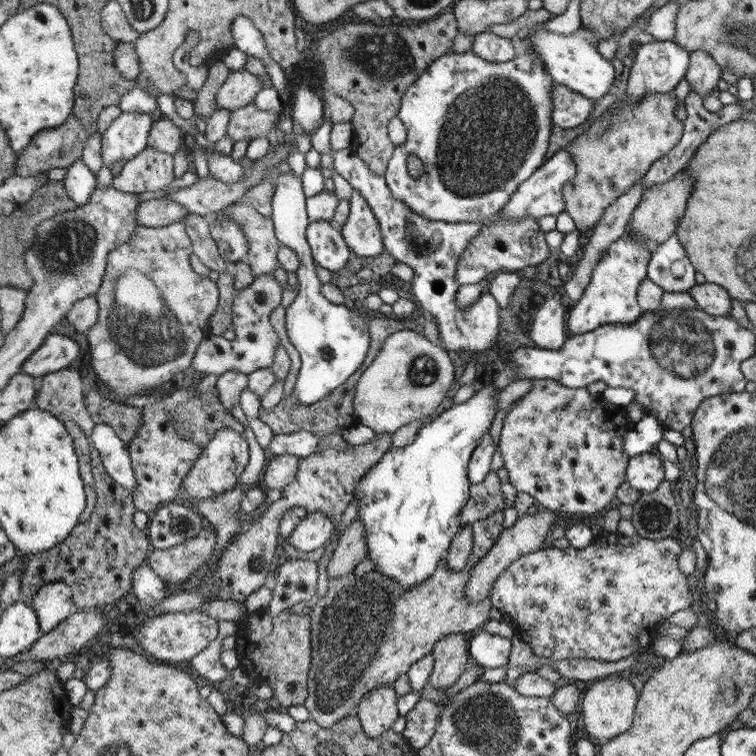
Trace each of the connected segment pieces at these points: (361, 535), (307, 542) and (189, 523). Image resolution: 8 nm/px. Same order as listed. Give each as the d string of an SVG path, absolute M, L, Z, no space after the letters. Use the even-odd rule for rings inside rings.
M357 516L341 534L339 534L339 546L333 550L333 558L329 558L327 564L327 576L339 578L351 574L357 566L365 564L369 554L367 544L367 528L365 522Z
M313 510L307 512L307 516L297 524L295 532L283 542L291 542L301 552L311 552L323 548L323 544L329 542L329 538L335 532L333 528L335 528L335 520L331 520L325 512Z
M181 502L161 504L157 512L149 514L145 534L149 536L151 550L169 550L205 528L205 520L197 510Z

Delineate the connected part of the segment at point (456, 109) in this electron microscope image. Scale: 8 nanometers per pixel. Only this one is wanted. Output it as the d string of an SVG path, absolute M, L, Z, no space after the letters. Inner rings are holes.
M525 44L521 54L515 54L511 60L507 62L491 62L481 58L479 54L475 54L473 50L467 52L447 52L445 56L439 56L425 72L419 74L419 78L405 90L405 94L401 96L401 108L397 110L397 118L401 120L403 128L405 128L405 142L401 146L395 146L395 154L391 156L387 170L385 170L385 182L393 194L393 198L403 200L411 210L415 210L417 214L433 220L433 222L447 222L447 224L479 224L485 222L489 218L495 218L511 200L511 196L517 192L517 188L533 174L537 172L543 160L543 154L547 152L547 144L549 144L549 136L551 136L551 120L553 120L553 86L555 80L553 76L547 72L545 60L541 60L541 56L537 56L537 46L533 44ZM409 158L415 158L409 164Z

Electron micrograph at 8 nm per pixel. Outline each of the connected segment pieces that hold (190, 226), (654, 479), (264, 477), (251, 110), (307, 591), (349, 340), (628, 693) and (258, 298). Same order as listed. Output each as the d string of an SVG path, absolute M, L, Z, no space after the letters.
M189 214L183 222L185 222L185 232L189 234L189 240L193 242L193 254L209 270L215 270L217 274L219 272L225 272L227 264L221 258L221 254L219 254L219 250L215 246L215 240L209 234L211 220L205 218L205 216L199 216L199 214Z
M649 452L629 458L627 484L637 492L655 492L663 480L661 460Z
M269 456L261 472L261 488L283 490L287 484L293 484L299 468L299 460L301 458L293 458L293 456L275 456L275 458Z
M251 102L245 108L233 110L233 114L229 116L229 124L227 124L227 136L231 136L235 142L241 138L257 138L257 136L267 136L275 118L275 110L267 110L261 112L255 108L255 104Z
M281 560L277 566L275 588L271 592L269 606L265 614L269 618L279 616L283 610L289 610L293 604L305 604L311 600L317 584L317 562L309 560Z
M289 172L287 176L275 176L275 192L271 198L271 222L275 230L275 238L281 246L297 252L301 268L297 274L297 296L285 310L285 332L293 348L301 358L301 366L297 370L293 382L293 400L295 406L313 406L321 404L321 400L329 400L337 388L343 388L349 378L353 378L355 370L365 364L369 358L369 348L373 342L373 334L369 330L369 318L351 320L353 310L343 304L333 304L321 296L321 284L315 278L311 264L311 248L305 238L305 230L309 226L307 208L305 208L303 186L301 180Z
M617 674L607 676L605 680L597 680L593 684L587 684L583 698L579 700L581 720L585 724L587 734L591 734L599 740L607 740L607 742L625 734L629 730L629 726L633 726L631 722L635 720L635 716L633 716L635 698L637 698L637 694L635 694L633 686L627 682L627 678L619 678Z
M261 274L255 276L255 280L241 288L235 290L233 306L231 306L231 330L235 334L233 340L225 340L223 336L209 336L209 340L201 342L197 348L197 354L193 358L193 370L201 372L205 376L221 376L225 372L239 372L243 376L249 376L255 370L261 368L271 368L275 352L279 348L279 338L269 322L269 316L279 310L281 306L281 294L283 288L281 284L273 278L273 274Z

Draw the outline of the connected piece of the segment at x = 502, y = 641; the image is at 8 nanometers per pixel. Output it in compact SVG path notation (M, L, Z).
M483 630L467 638L467 656L475 660L481 668L507 668L511 654L511 640L501 636L491 636Z

